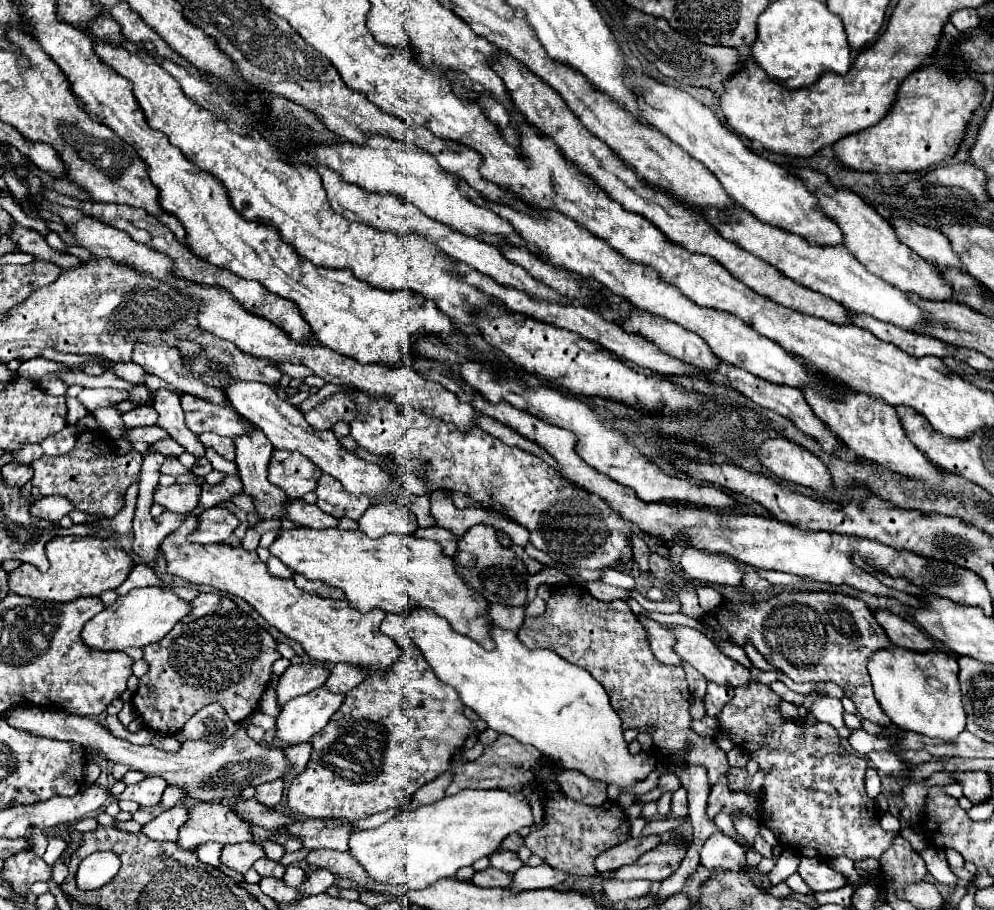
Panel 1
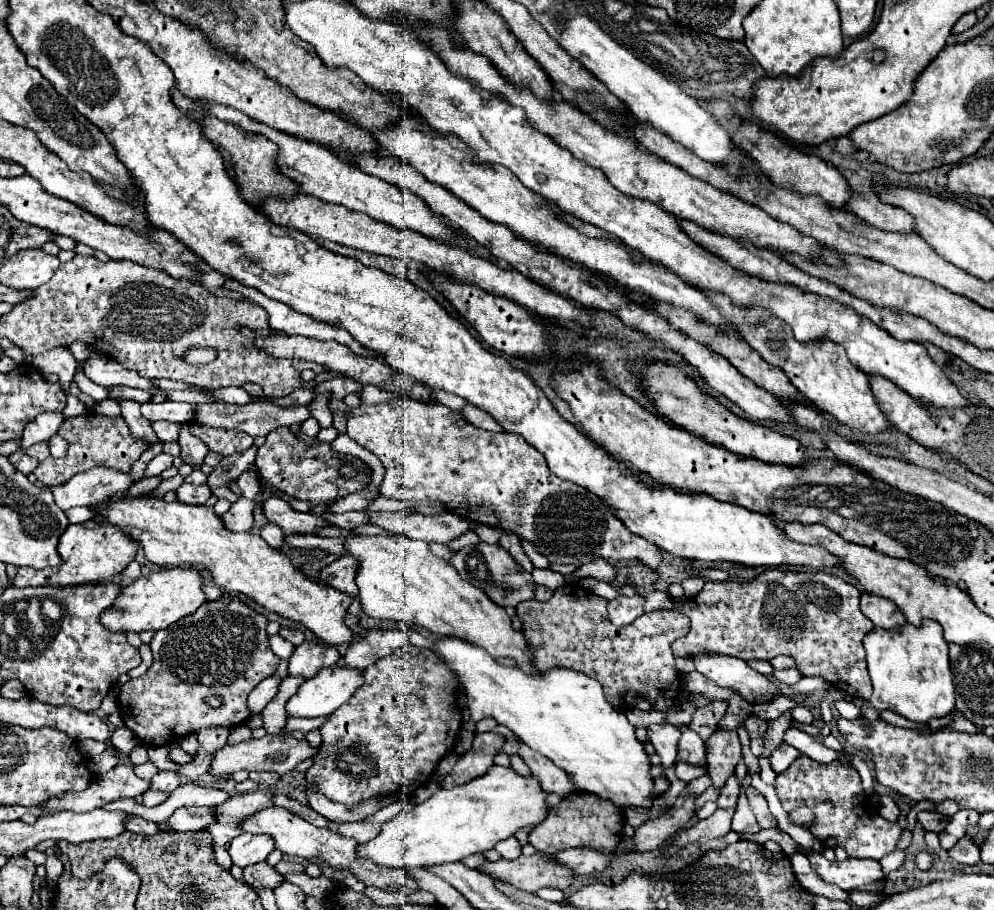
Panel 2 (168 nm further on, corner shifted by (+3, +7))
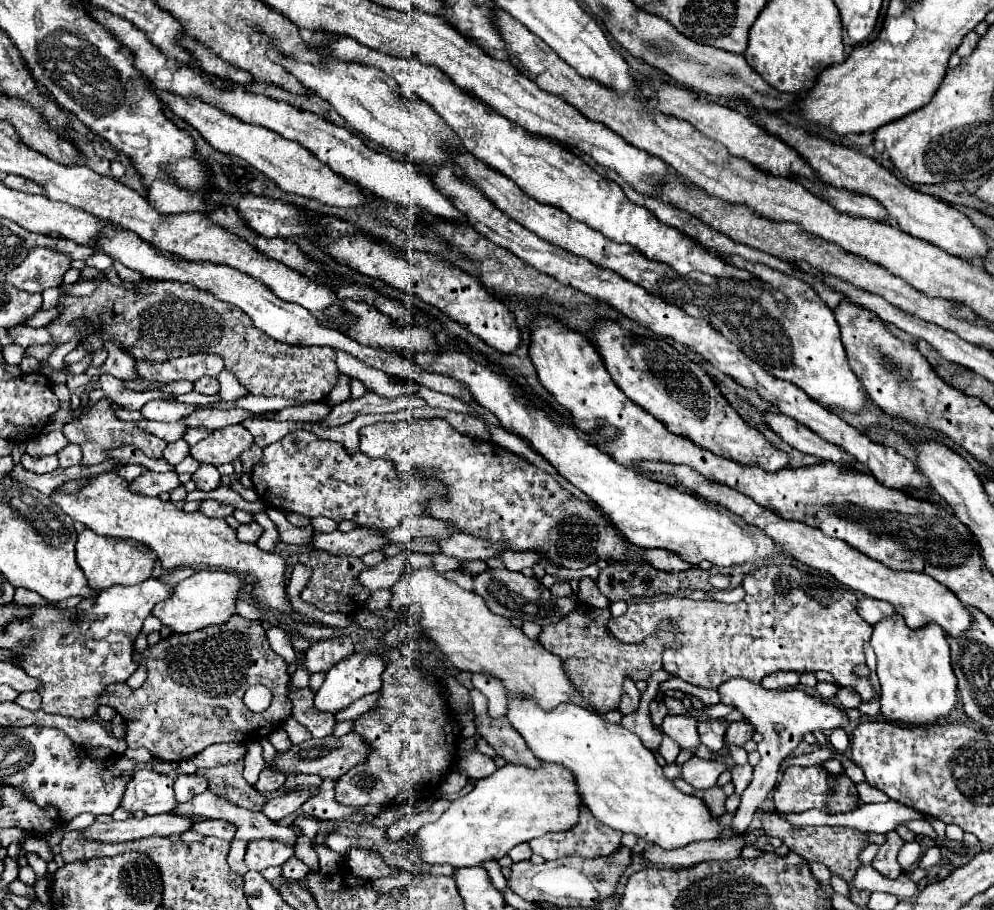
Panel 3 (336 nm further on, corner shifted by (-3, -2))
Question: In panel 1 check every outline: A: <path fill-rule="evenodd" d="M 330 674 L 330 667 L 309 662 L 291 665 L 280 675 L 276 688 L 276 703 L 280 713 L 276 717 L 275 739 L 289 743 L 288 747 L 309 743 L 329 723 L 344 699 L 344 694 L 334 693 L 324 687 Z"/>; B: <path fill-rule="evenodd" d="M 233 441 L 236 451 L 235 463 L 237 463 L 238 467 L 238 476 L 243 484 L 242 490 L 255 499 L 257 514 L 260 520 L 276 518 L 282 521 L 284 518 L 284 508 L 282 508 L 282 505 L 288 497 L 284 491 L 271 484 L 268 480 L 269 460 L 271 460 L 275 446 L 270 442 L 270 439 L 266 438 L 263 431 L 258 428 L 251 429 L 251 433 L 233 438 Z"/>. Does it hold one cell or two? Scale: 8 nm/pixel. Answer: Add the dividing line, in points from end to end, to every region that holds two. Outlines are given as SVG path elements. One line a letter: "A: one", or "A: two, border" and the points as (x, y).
A: two, border (323, 686), (318, 686), (304, 694), (291, 698), (280, 708)
B: one

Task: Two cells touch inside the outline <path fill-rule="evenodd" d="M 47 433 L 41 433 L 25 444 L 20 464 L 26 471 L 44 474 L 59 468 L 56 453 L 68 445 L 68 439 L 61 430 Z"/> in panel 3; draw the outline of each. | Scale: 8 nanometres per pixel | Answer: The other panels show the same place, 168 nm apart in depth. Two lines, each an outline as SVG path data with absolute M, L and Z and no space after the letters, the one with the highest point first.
M61 430L47 432L48 434L39 434L29 440L24 446L24 453L30 457L49 457L56 455L60 449L68 445L68 439Z
M23 454L20 464L26 469L36 474L51 473L55 471L56 468L59 468L59 461L57 461L57 456L52 455L49 457L30 457L27 454Z

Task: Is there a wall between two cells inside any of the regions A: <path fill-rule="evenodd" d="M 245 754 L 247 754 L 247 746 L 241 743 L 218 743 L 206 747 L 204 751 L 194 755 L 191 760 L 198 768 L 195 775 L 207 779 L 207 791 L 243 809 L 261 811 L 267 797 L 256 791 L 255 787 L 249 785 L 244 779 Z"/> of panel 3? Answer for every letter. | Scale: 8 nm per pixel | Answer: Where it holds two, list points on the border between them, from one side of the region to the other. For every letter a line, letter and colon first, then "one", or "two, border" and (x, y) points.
A: two, border (244, 756), (242, 755), (236, 760), (225, 764), (198, 768)

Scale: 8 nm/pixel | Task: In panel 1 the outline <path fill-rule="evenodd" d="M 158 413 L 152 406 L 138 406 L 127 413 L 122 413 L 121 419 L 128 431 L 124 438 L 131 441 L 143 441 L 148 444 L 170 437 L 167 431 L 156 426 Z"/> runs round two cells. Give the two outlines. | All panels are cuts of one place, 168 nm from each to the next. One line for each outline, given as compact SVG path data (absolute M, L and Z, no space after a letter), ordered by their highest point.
M138 406L127 413L122 413L121 419L126 428L156 425L158 413L152 406Z
M156 425L128 428L128 431L124 433L124 438L127 440L143 441L148 444L160 441L160 439L166 439L166 437L170 437L167 431Z

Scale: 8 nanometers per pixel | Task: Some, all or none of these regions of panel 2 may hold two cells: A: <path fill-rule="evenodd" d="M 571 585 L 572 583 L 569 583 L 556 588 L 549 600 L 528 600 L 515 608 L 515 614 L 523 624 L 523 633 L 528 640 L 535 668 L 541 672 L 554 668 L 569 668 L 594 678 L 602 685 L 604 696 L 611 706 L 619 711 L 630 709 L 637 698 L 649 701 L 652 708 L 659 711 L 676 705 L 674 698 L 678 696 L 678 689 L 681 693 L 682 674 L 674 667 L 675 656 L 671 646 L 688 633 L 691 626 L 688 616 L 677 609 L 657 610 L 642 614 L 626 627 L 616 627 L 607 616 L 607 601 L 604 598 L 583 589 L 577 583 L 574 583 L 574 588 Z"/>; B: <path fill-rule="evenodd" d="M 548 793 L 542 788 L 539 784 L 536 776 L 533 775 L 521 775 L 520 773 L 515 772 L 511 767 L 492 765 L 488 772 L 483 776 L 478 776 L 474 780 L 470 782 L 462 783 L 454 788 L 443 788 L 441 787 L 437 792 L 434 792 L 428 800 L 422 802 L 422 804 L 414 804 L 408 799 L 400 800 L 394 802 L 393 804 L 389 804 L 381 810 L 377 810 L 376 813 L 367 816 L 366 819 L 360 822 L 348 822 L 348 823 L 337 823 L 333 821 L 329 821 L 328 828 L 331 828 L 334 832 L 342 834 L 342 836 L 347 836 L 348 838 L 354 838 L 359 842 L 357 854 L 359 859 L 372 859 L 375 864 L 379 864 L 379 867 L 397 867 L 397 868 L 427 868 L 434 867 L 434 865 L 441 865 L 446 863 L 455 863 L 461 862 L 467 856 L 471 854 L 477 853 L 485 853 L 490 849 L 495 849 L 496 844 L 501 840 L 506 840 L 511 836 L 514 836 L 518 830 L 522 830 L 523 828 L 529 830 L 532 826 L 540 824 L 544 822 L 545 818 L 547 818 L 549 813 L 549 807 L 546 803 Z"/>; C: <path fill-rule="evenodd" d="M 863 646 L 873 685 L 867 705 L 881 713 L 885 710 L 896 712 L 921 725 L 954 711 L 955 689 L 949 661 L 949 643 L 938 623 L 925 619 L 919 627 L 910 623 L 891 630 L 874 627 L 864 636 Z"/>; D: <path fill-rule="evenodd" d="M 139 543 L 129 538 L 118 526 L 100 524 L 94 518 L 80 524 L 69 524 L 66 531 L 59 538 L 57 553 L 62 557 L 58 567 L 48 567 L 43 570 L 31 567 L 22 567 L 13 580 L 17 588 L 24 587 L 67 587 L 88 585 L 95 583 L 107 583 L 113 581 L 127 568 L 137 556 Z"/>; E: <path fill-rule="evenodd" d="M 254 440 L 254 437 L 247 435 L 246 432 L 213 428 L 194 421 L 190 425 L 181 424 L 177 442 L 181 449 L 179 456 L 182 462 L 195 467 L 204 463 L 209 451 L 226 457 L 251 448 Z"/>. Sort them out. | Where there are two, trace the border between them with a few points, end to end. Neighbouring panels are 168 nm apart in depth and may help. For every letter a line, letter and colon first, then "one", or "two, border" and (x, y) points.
A: one
B: two, border (416, 806), (409, 810), (402, 810), (394, 815), (381, 826), (376, 835), (359, 845)
C: one
D: one
E: two, border (189, 425), (188, 429), (209, 450)

